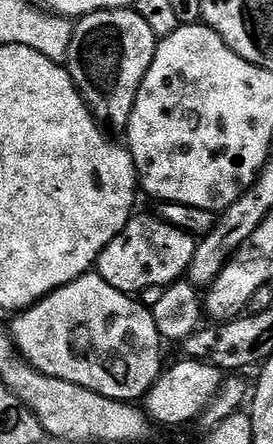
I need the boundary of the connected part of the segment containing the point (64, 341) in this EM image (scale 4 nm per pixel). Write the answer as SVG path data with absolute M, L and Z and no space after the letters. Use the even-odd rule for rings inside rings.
M97 273L52 291L26 312L28 362L35 371L82 385L102 397L143 400L162 374L162 336L151 310L138 299L114 289Z

